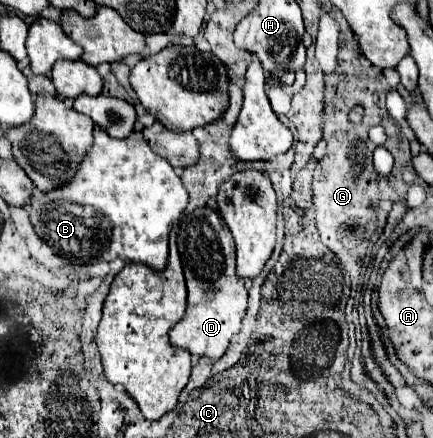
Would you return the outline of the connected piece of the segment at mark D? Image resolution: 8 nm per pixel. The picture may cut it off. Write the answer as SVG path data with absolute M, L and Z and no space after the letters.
M204 206L184 216L178 232L178 250L186 276L188 308L182 322L170 330L170 344L188 350L194 358L220 360L226 354L232 336L242 328L248 300L246 286L236 276L234 238L226 222L222 222L222 216Z

